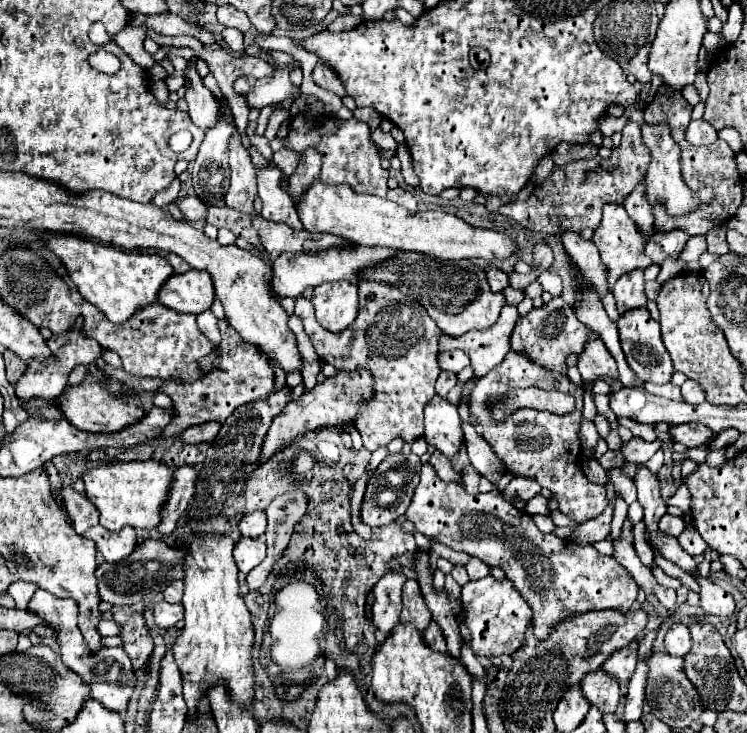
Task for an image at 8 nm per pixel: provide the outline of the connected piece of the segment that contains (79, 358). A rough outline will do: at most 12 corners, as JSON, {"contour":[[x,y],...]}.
{"contour":[[82,318],[52,336],[50,362],[28,360],[14,390],[20,402],[54,400],[74,366],[102,356],[98,342],[80,334]]}

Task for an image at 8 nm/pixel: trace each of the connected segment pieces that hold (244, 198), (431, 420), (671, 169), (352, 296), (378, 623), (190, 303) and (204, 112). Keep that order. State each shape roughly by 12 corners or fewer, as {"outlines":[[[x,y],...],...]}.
{"outlines":[[[238,132],[230,138],[232,182],[224,204],[250,214],[256,170]],[[434,396],[424,408],[426,444],[448,460],[464,442],[456,406]],[[666,122],[642,126],[650,150],[646,200],[668,216],[710,204],[712,190],[682,180],[680,150]],[[318,284],[310,302],[330,332],[346,330],[358,314],[358,288]],[[388,572],[372,590],[372,624],[388,636],[398,626],[404,576]],[[202,270],[174,274],[158,302],[202,314],[214,302],[212,278]],[[196,58],[184,74],[184,100],[198,128],[216,124],[218,102],[196,72]]]}

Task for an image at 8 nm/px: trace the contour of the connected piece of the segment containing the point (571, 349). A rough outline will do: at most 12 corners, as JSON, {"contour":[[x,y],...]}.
{"contour":[[562,298],[518,318],[510,350],[548,372],[586,346],[588,328]]}

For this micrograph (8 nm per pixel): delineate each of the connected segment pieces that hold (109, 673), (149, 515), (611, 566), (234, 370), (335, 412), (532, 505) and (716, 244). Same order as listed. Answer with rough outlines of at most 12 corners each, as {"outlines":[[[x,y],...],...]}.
{"outlines":[[[38,590],[28,612],[56,632],[92,698],[126,712],[136,686],[124,648],[90,652],[78,604]],[[156,460],[84,474],[108,530],[154,530],[174,472]],[[430,464],[406,518],[498,566],[534,636],[588,610],[628,612],[612,556],[554,534],[500,492],[468,494]],[[220,322],[220,362],[164,384],[178,410],[163,437],[266,400],[272,362]],[[338,372],[274,418],[262,456],[306,432],[352,422],[372,376]],[[538,494],[526,502],[528,514],[548,514],[548,500]],[[722,224],[706,234],[710,254],[730,252]]]}

